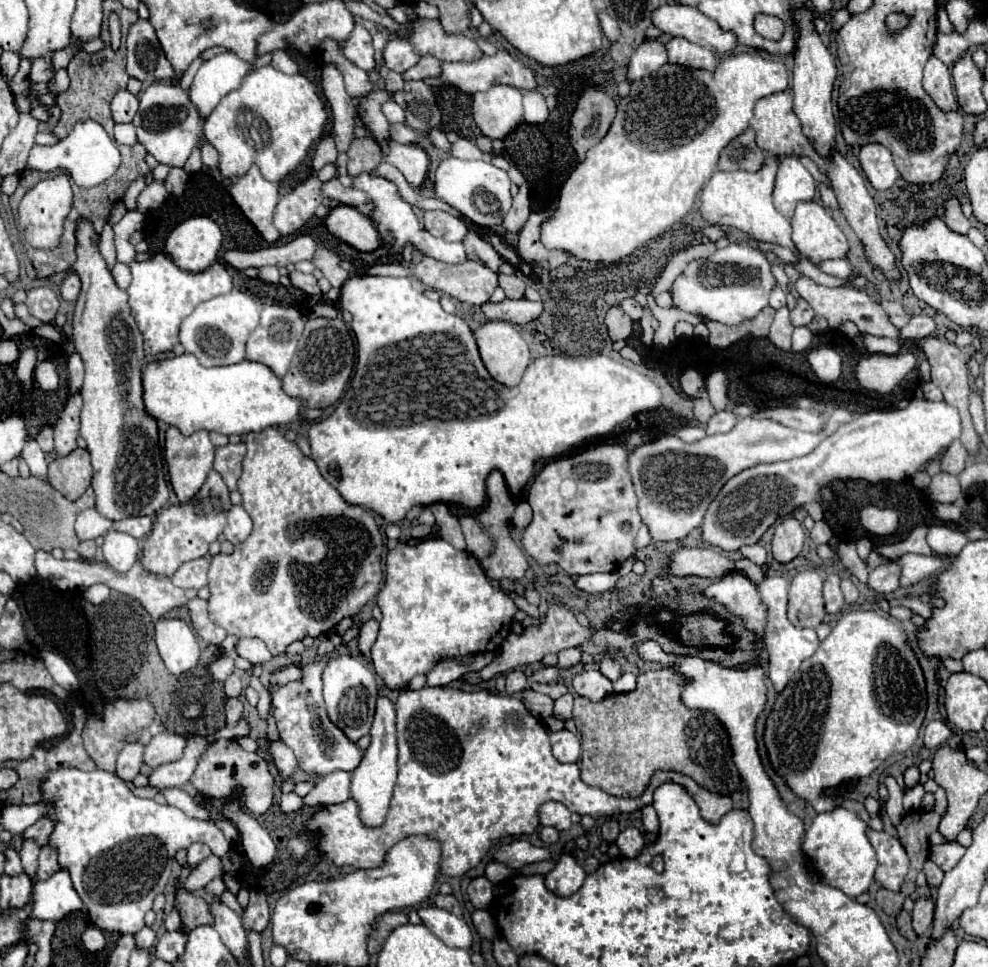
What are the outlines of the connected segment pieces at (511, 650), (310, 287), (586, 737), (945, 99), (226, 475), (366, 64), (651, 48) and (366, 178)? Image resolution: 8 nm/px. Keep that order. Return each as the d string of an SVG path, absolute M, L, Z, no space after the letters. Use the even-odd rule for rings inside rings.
M552 604L550 610L548 610L548 614L546 614L544 624L540 624L540 626L524 626L520 634L510 632L510 636L508 636L508 638L502 642L502 646L500 646L500 656L498 656L490 666L486 666L486 668L480 670L480 672L470 672L470 674L466 674L464 678L466 678L470 684L476 684L476 682L480 682L480 680L490 680L490 678L496 676L496 674L502 674L502 672L516 670L516 668L520 668L520 666L538 662L538 660L542 660L542 658L544 658L546 654L550 654L550 652L560 652L560 650L564 650L564 648L582 646L586 640L590 640L592 632L594 632L594 630L592 630L590 626L588 626L588 628L580 626L578 620L576 620L576 616L574 616L568 608L564 608L564 606L560 606L560 604Z
M292 272L290 274L290 280L296 288L304 290L306 294L310 296L320 296L320 286L318 286L318 280L314 278L314 274L302 274L302 272Z
M670 668L652 670L638 676L638 686L632 692L612 692L600 702L592 702L588 698L574 700L574 722L582 736L582 756L580 756L580 772L582 780L590 786L602 788L614 796L630 796L636 798L648 786L648 778L658 770L676 770L688 774L708 790L716 790L718 794L732 794L740 784L738 770L732 762L732 750L728 744L728 734L712 712L690 710L680 702L680 674Z
M930 56L930 60L924 66L924 90L942 110L958 110L950 70L936 56Z
M228 444L216 448L216 458L214 458L214 470L218 470L230 490L236 490L236 482L242 474L242 460L246 454L246 446L240 444Z
M356 24L352 34L348 36L348 40L342 42L342 52L348 60L352 60L356 66L360 66L366 72L372 70L372 66L376 64L374 50L372 50L372 36L360 24Z
M644 40L636 52L630 58L628 64L628 80L640 80L652 72L656 72L660 66L664 66L668 62L666 58L666 50L664 44L658 40Z
M362 172L358 176L352 176L352 188L358 188L362 192L366 192L372 200L372 222L382 238L382 244L386 248L398 248L402 250L406 244L410 244L414 250L418 250L422 256L430 256L434 260L440 262L448 262L448 264L458 264L458 262L466 262L466 254L464 254L464 244L462 242L446 242L442 238L432 236L428 230L424 230L424 226L420 224L418 216L412 210L412 204L408 204L406 200L402 200L402 196L398 194L398 186L382 176L376 176L372 172ZM394 240L394 244L390 244Z

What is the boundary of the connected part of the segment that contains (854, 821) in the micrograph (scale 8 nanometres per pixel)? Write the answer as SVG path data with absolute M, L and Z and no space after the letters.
M836 806L830 812L820 812L814 818L812 826L805 830L807 829L802 850L808 858L812 858L812 864L816 866L816 870L824 874L824 882L840 888L844 894L852 898L866 892L874 878L876 852L868 840L870 826L858 816L858 812Z

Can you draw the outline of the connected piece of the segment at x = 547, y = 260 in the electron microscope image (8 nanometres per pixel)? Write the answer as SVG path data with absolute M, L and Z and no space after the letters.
M526 222L524 228L520 230L520 240L518 240L518 254L526 260L526 262L534 262L546 270L558 268L562 266L568 258L570 252L566 250L548 250L544 248L544 244L540 242L540 230L542 230L542 222Z

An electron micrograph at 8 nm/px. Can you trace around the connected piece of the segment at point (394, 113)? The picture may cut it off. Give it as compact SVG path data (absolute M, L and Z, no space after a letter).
M390 100L390 102L386 102L386 106L382 106L382 112L386 114L386 118L388 118L388 122L404 122L404 112L402 112L402 108L394 102L394 100Z

